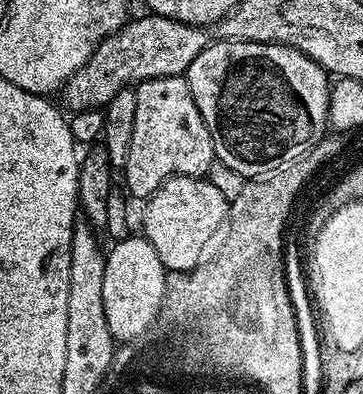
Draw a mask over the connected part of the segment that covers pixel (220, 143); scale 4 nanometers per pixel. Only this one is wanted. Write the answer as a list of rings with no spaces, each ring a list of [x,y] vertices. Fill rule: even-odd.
[[[213,40],[212,44],[206,46],[202,55],[190,63],[186,80],[190,87],[190,95],[194,95],[194,103],[210,131],[212,146],[216,152],[215,160],[226,163],[226,167],[234,167],[246,179],[262,175],[264,171],[269,171],[281,162],[289,160],[296,156],[305,147],[310,147],[323,136],[320,126],[323,125],[324,114],[328,112],[330,103],[330,77],[317,61],[310,59],[302,51],[298,51],[289,45],[277,45],[275,41],[217,41]]]

